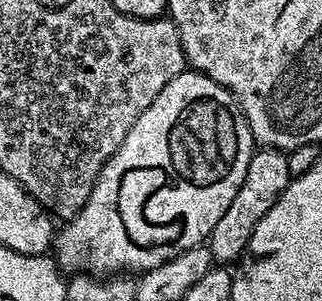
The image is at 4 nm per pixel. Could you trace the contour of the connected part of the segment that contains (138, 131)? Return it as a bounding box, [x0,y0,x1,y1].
[53,71,256,275]

